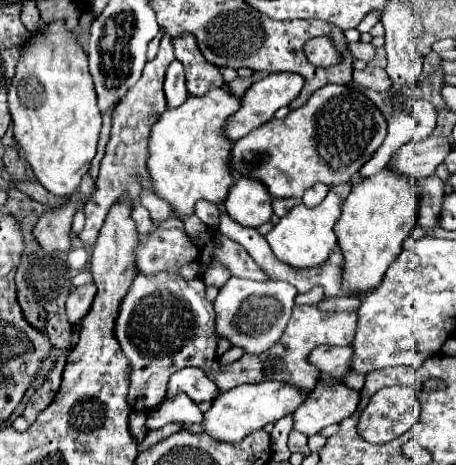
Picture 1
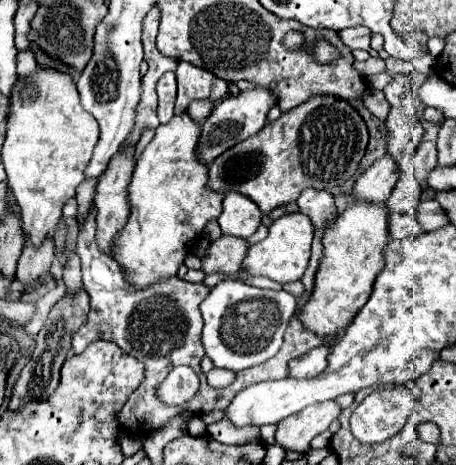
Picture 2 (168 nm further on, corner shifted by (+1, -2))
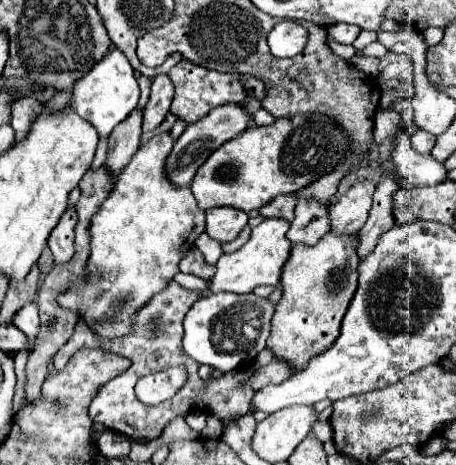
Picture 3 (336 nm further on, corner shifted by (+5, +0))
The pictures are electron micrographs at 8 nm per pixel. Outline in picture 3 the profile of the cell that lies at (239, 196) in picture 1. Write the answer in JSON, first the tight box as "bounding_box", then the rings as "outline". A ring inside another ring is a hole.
{"bounding_box":[205,206,247,244],"outline":[[[219,206],[219,208],[211,208],[205,212],[207,216],[207,228],[205,232],[219,240],[221,244],[227,240],[235,240],[239,236],[239,232],[247,226],[247,212],[243,210],[235,210],[231,206]]]}

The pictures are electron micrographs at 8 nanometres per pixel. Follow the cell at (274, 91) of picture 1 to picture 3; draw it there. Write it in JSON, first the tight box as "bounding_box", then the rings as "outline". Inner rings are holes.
{"bounding_box":[167,104,251,186],"outline":[[[223,104],[217,106],[215,110],[211,110],[207,116],[203,116],[199,122],[193,122],[187,126],[187,130],[177,138],[175,148],[171,150],[169,158],[167,158],[167,176],[171,178],[171,182],[175,182],[177,186],[189,186],[195,172],[199,170],[199,166],[209,158],[209,154],[213,154],[219,146],[223,146],[227,140],[239,136],[241,132],[247,130],[251,118],[247,114],[247,110],[241,104]]]}

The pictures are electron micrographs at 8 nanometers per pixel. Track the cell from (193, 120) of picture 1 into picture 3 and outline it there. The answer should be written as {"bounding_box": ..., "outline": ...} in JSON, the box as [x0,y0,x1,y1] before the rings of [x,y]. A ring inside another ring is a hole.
{"bounding_box":[59,132,205,338],"outline":[[[169,132],[155,134],[137,150],[133,160],[123,168],[109,198],[103,202],[103,206],[91,220],[91,256],[87,268],[89,274],[99,274],[101,278],[87,278],[81,286],[75,286],[73,290],[59,296],[59,304],[63,308],[77,310],[79,316],[83,316],[85,322],[91,324],[91,330],[95,330],[95,334],[99,336],[117,338],[129,334],[133,328],[131,314],[139,310],[139,306],[149,302],[153,294],[163,290],[163,286],[167,286],[167,282],[179,272],[181,258],[193,248],[197,236],[205,232],[205,212],[197,206],[191,188],[175,186],[167,178],[165,162],[171,154],[173,144],[175,138]]]}

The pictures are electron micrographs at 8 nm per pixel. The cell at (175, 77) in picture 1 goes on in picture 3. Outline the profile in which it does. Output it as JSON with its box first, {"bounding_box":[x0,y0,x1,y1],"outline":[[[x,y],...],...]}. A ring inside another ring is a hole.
{"bounding_box":[143,74,173,132],"outline":[[[159,74],[151,82],[151,96],[143,112],[143,132],[155,130],[167,116],[171,100],[173,100],[173,84],[167,74]]]}

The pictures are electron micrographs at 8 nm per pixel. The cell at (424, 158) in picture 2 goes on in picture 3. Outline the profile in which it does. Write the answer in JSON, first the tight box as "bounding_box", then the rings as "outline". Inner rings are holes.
{"bounding_box":[411,130,435,152],"outline":[[[419,130],[411,140],[413,140],[413,148],[417,152],[431,152],[431,148],[435,146],[435,136],[429,132],[423,132],[423,130]]]}

